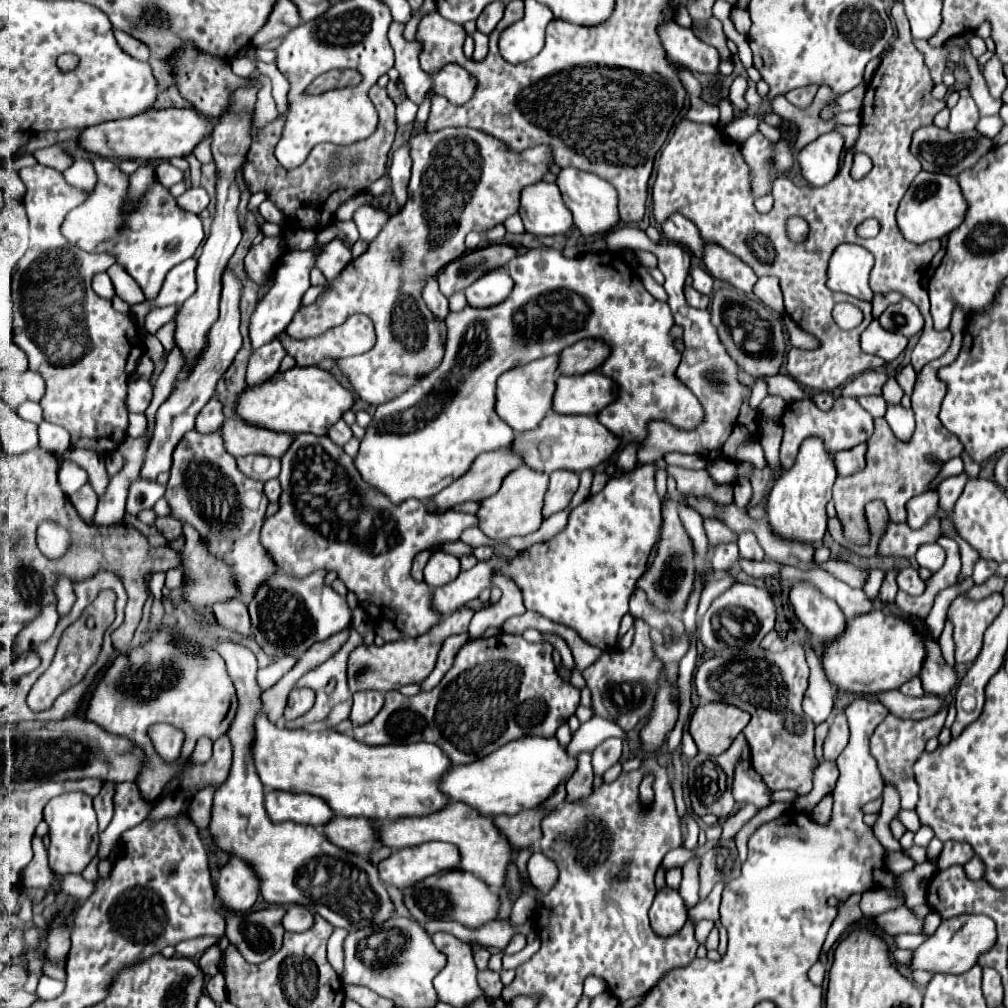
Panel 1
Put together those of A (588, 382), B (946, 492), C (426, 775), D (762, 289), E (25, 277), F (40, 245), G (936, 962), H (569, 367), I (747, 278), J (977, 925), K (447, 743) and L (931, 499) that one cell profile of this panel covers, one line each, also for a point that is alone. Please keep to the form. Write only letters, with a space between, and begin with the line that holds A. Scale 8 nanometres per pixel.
A
B
C
D
E F
G J
H
I
K
L

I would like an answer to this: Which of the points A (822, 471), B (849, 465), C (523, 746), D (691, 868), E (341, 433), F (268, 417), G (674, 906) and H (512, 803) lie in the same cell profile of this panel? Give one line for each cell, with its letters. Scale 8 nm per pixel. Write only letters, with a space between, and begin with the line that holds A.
A
B
C H
D
E
F
G

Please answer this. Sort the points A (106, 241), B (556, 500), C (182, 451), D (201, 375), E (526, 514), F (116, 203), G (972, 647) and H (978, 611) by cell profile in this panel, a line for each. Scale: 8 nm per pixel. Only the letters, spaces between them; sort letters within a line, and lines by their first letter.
A F
B
C
D
E
G H

